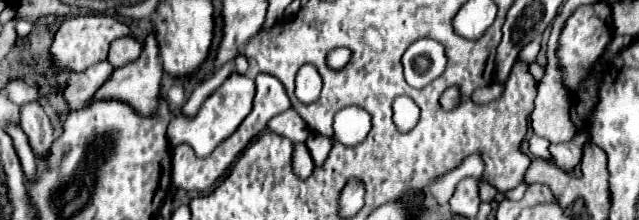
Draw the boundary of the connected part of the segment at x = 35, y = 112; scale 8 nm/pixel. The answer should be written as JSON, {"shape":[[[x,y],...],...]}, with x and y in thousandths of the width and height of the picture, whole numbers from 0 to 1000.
{"shape":[[[59,459],[31,486],[31,577],[44,614],[44,641],[56,695],[69,705],[85,641],[85,577]]]}

